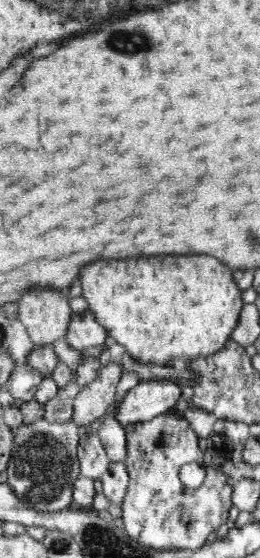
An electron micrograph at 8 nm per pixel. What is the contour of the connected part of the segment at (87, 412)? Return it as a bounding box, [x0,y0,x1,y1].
[71,358,122,427]

